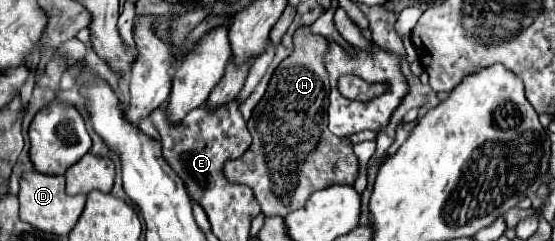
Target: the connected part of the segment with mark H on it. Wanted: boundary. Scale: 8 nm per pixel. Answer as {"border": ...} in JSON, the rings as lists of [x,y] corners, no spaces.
{"border":[[[301,26],[293,34],[293,44],[293,54],[277,66],[265,96],[247,122],[253,138],[249,150],[241,158],[225,164],[225,176],[235,184],[253,188],[265,216],[287,216],[303,208],[313,192],[333,184],[351,186],[359,174],[359,160],[353,154],[349,138],[333,136],[325,124],[325,108],[329,106],[325,54],[329,50],[329,40],[313,34],[309,26]]]}

